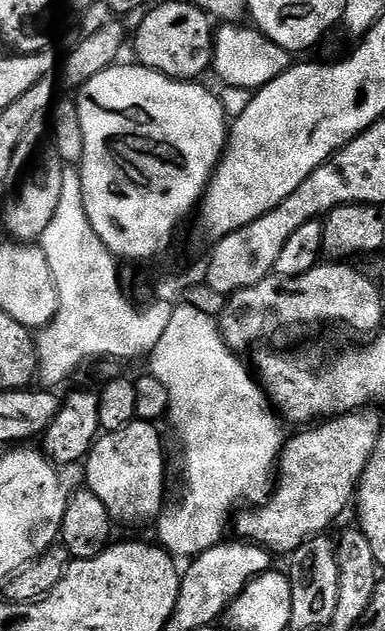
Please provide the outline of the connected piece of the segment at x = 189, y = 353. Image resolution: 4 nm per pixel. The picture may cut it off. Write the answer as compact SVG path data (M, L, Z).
M178 303L174 305L172 319L168 322L164 336L148 357L149 372L161 378L170 389L168 417L174 420L174 429L182 440L182 502L171 517L163 516L157 522L157 540L162 548L178 559L199 557L217 545L223 540L225 533L222 532L229 521L231 524L239 506L265 501L276 484L276 466L284 444L283 418L276 412L259 378L248 365L246 370L245 363L233 352L237 353L228 344L215 318L200 311L200 307Z

